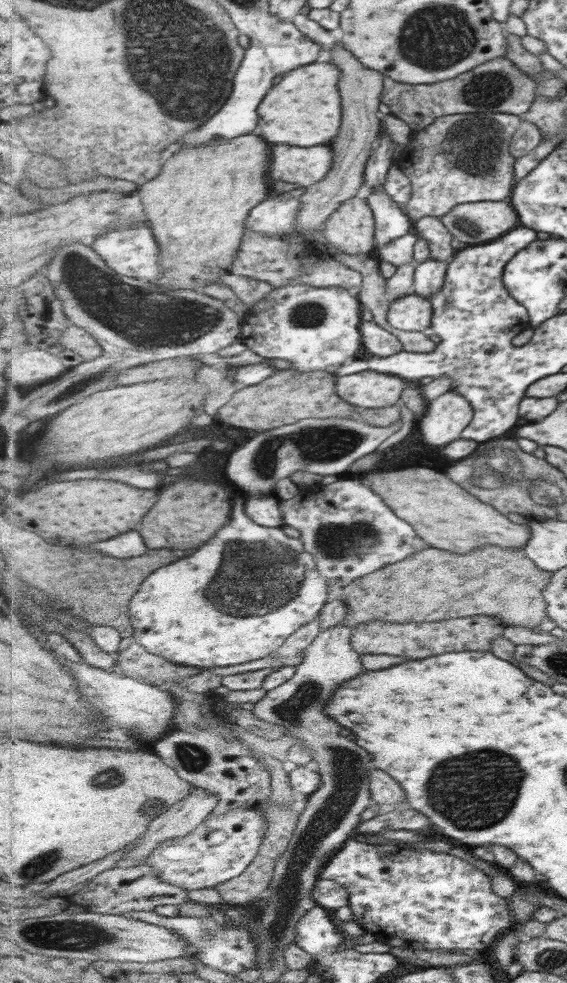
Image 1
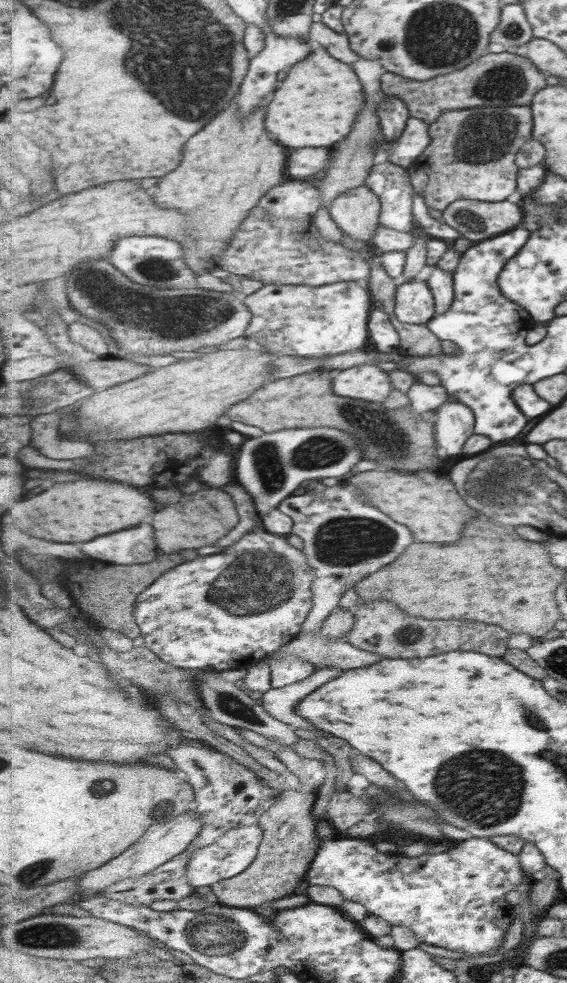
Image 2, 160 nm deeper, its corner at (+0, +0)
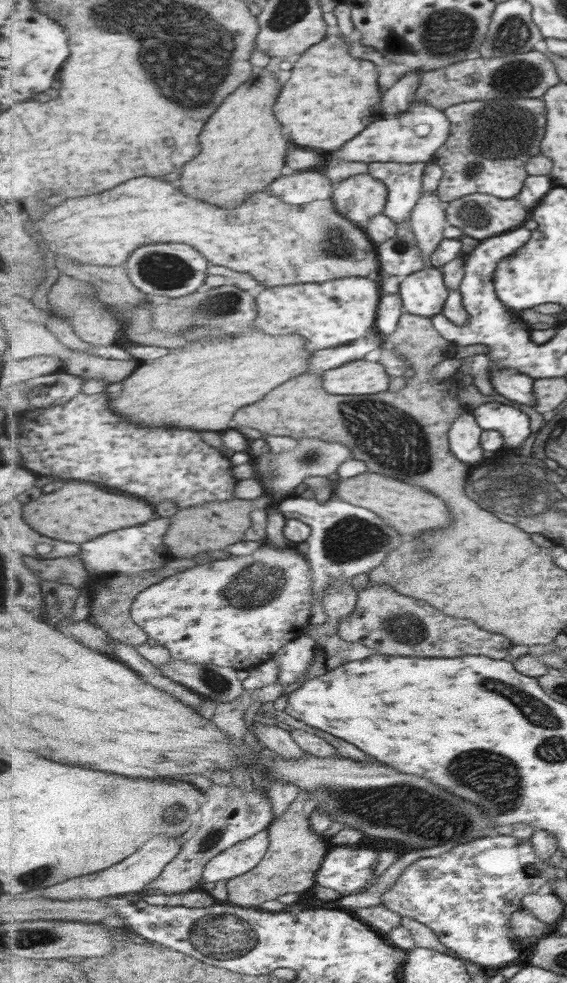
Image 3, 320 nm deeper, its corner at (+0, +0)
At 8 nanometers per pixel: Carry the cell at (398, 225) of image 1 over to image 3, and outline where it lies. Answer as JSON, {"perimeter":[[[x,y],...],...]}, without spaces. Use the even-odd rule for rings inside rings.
{"perimeter":[[[372,162],[367,172],[382,180],[390,190],[385,213],[397,224],[409,221],[423,191],[427,163]]]}

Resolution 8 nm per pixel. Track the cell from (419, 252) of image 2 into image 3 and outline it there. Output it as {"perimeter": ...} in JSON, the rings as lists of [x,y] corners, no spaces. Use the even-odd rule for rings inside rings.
{"perimeter":[[[439,187],[423,192],[409,220],[416,234],[418,245],[428,262],[429,257],[445,239],[443,230],[449,224],[446,207],[447,203],[440,197]]]}

